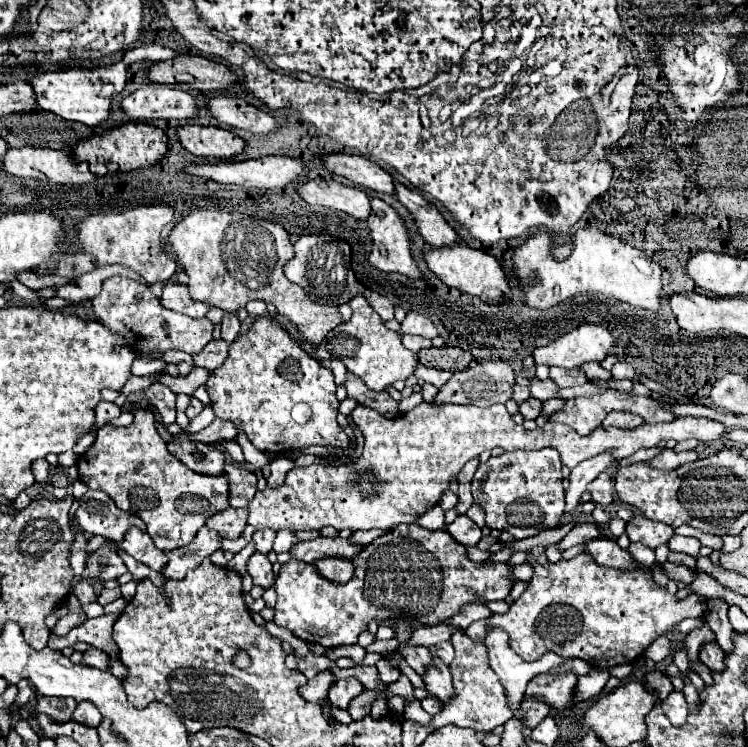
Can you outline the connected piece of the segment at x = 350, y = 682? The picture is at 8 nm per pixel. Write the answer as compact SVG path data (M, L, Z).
M347 678L347 680L337 680L335 684L333 684L333 688L329 690L329 702L331 704L335 704L337 708L343 708L343 710L347 710L347 706L349 706L349 702L355 698L355 696L359 696L363 692L363 686L355 680L355 678Z

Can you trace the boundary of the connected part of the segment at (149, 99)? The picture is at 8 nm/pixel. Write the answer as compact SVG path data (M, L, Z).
M151 84L125 96L121 100L121 110L131 120L139 122L149 122L157 118L187 122L197 114L195 100L185 90L169 86L151 86Z

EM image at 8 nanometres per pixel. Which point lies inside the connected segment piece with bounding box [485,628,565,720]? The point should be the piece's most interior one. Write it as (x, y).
(514, 672)

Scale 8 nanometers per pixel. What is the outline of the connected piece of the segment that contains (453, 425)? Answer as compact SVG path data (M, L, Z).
M423 402L395 420L387 420L371 408L357 406L350 415L365 436L361 458L355 464L339 468L321 464L293 468L283 486L255 494L247 506L247 524L255 528L287 528L295 532L321 530L325 526L337 530L395 530L399 524L413 524L425 510L433 508L449 486L449 480L455 478L471 458L479 458L481 452L497 446L503 450L541 450L549 446L559 452L567 468L575 468L579 462L601 452L611 452L615 460L621 460L641 448L653 448L661 440L679 442L697 438L701 442L713 442L727 434L727 428L721 422L693 416L675 418L665 424L641 424L635 430L599 426L589 436L579 436L573 428L555 422L547 422L545 428L525 430L521 424L513 422L505 404L477 408L459 404L435 406Z

